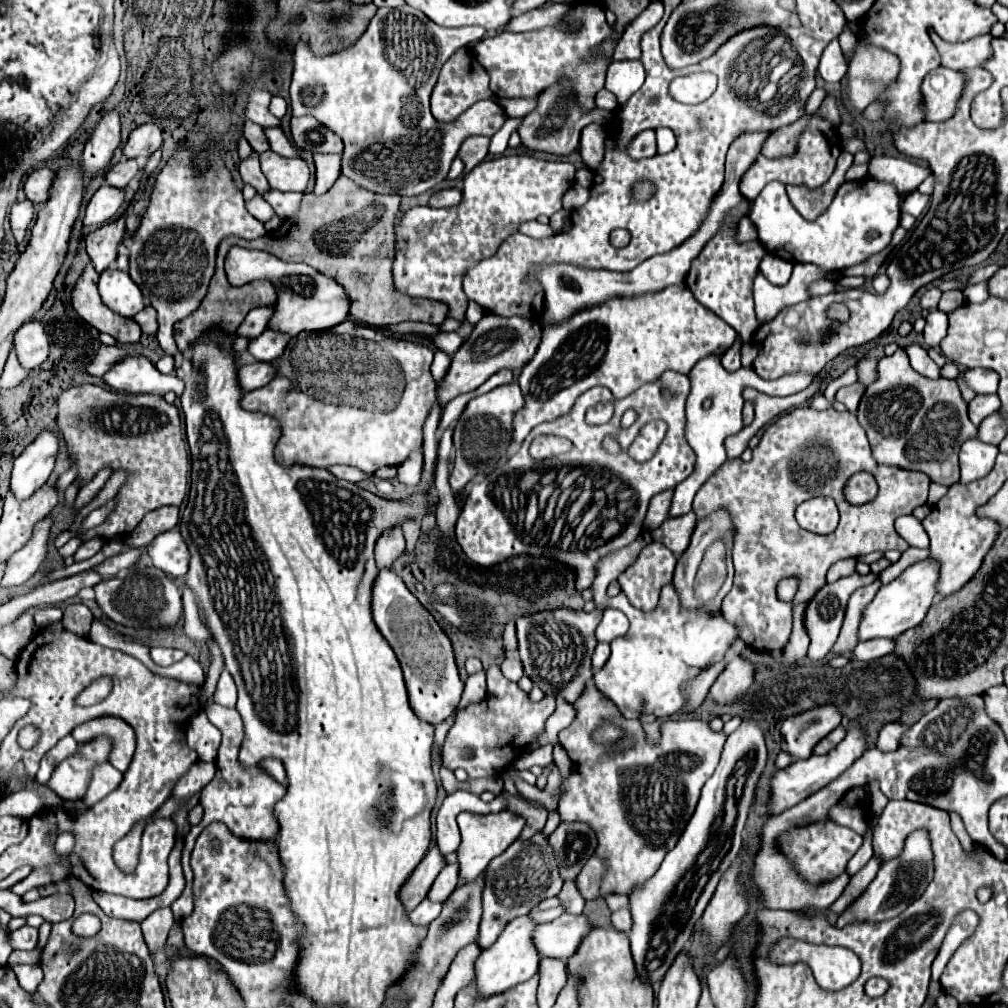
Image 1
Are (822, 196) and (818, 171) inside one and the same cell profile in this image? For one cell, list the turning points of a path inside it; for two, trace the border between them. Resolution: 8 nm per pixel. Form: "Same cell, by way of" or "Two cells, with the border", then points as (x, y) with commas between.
Two cells, with the border (785, 185), (804, 185), (808, 188), (822, 186), (834, 173), (837, 159), (842, 150)

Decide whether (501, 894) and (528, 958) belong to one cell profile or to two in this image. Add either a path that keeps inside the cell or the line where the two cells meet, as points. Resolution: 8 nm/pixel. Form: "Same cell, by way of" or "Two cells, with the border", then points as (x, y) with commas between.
Two cells, with the border (482, 949), (489, 948), (494, 944), (498, 936), (506, 928), (507, 923), (510, 923), (514, 918), (530, 915)

